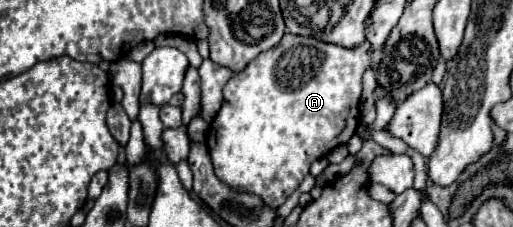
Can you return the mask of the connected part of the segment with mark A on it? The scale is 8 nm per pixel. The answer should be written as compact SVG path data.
M286 33L282 37L282 41L272 49L272 51L264 51L260 53L242 73L236 73L224 87L224 101L222 101L222 107L218 111L218 115L214 117L214 121L210 123L208 131L206 131L206 145L208 145L208 151L210 151L210 157L212 157L212 165L214 165L214 173L220 181L224 181L230 189L234 191L246 191L246 193L254 193L258 195L268 207L272 209L278 209L298 187L300 183L304 181L304 177L310 173L310 165L328 155L334 147L346 143L358 123L360 123L360 109L358 109L358 103L360 103L360 91L362 91L362 73L366 67L374 65L378 69L378 63L382 59L382 51L374 51L372 55L368 53L368 41L362 43L360 47L356 47L356 51L348 51L344 47L336 47L336 45L330 45L330 43L322 43L314 37L300 37L300 35L292 35L292 33Z

